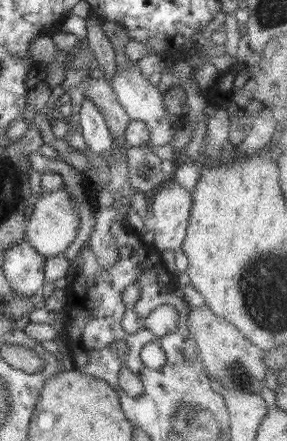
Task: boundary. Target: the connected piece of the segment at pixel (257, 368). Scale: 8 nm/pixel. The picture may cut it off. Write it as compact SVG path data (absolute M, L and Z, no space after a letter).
M207 305L189 309L187 326L195 340L195 350L211 380L217 380L223 390L243 390L259 394L265 386L268 368L264 363L264 351L255 346L237 327L219 318Z

